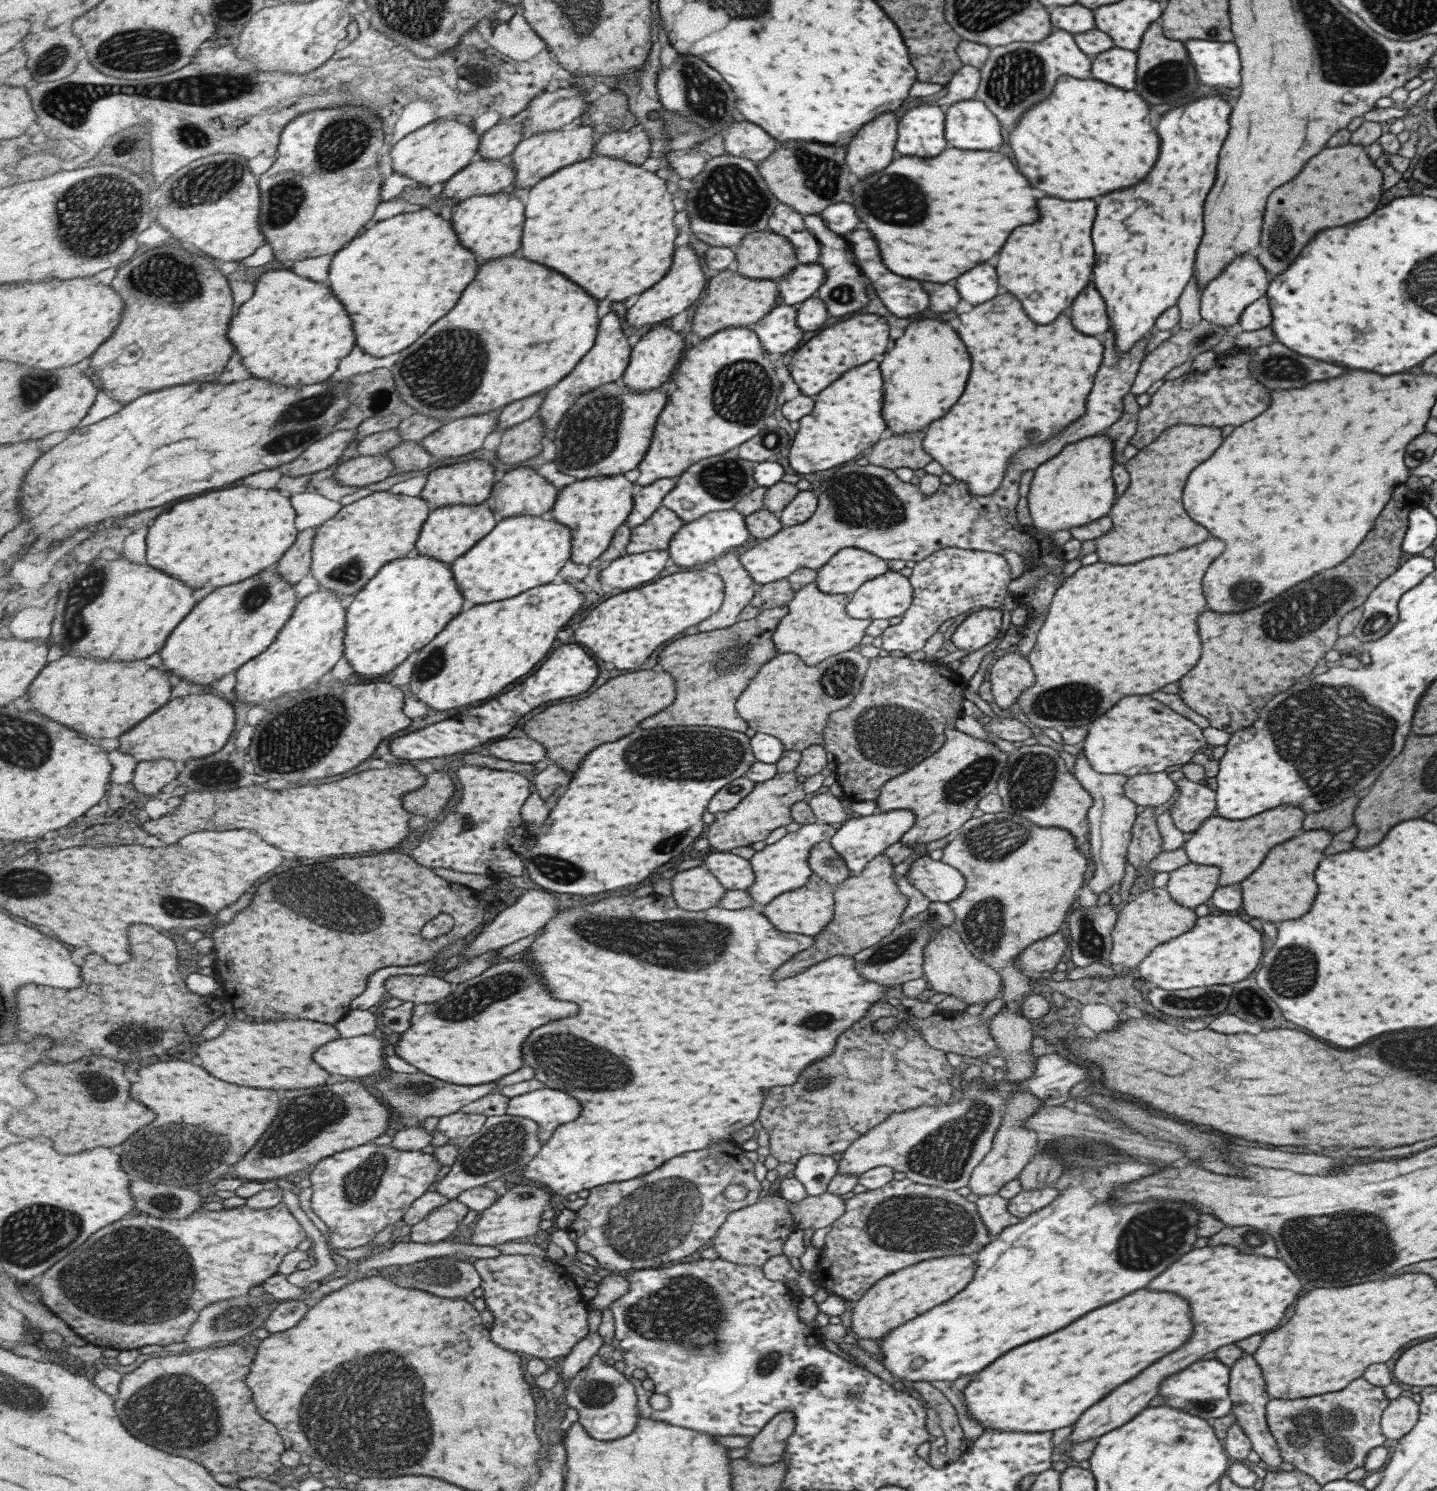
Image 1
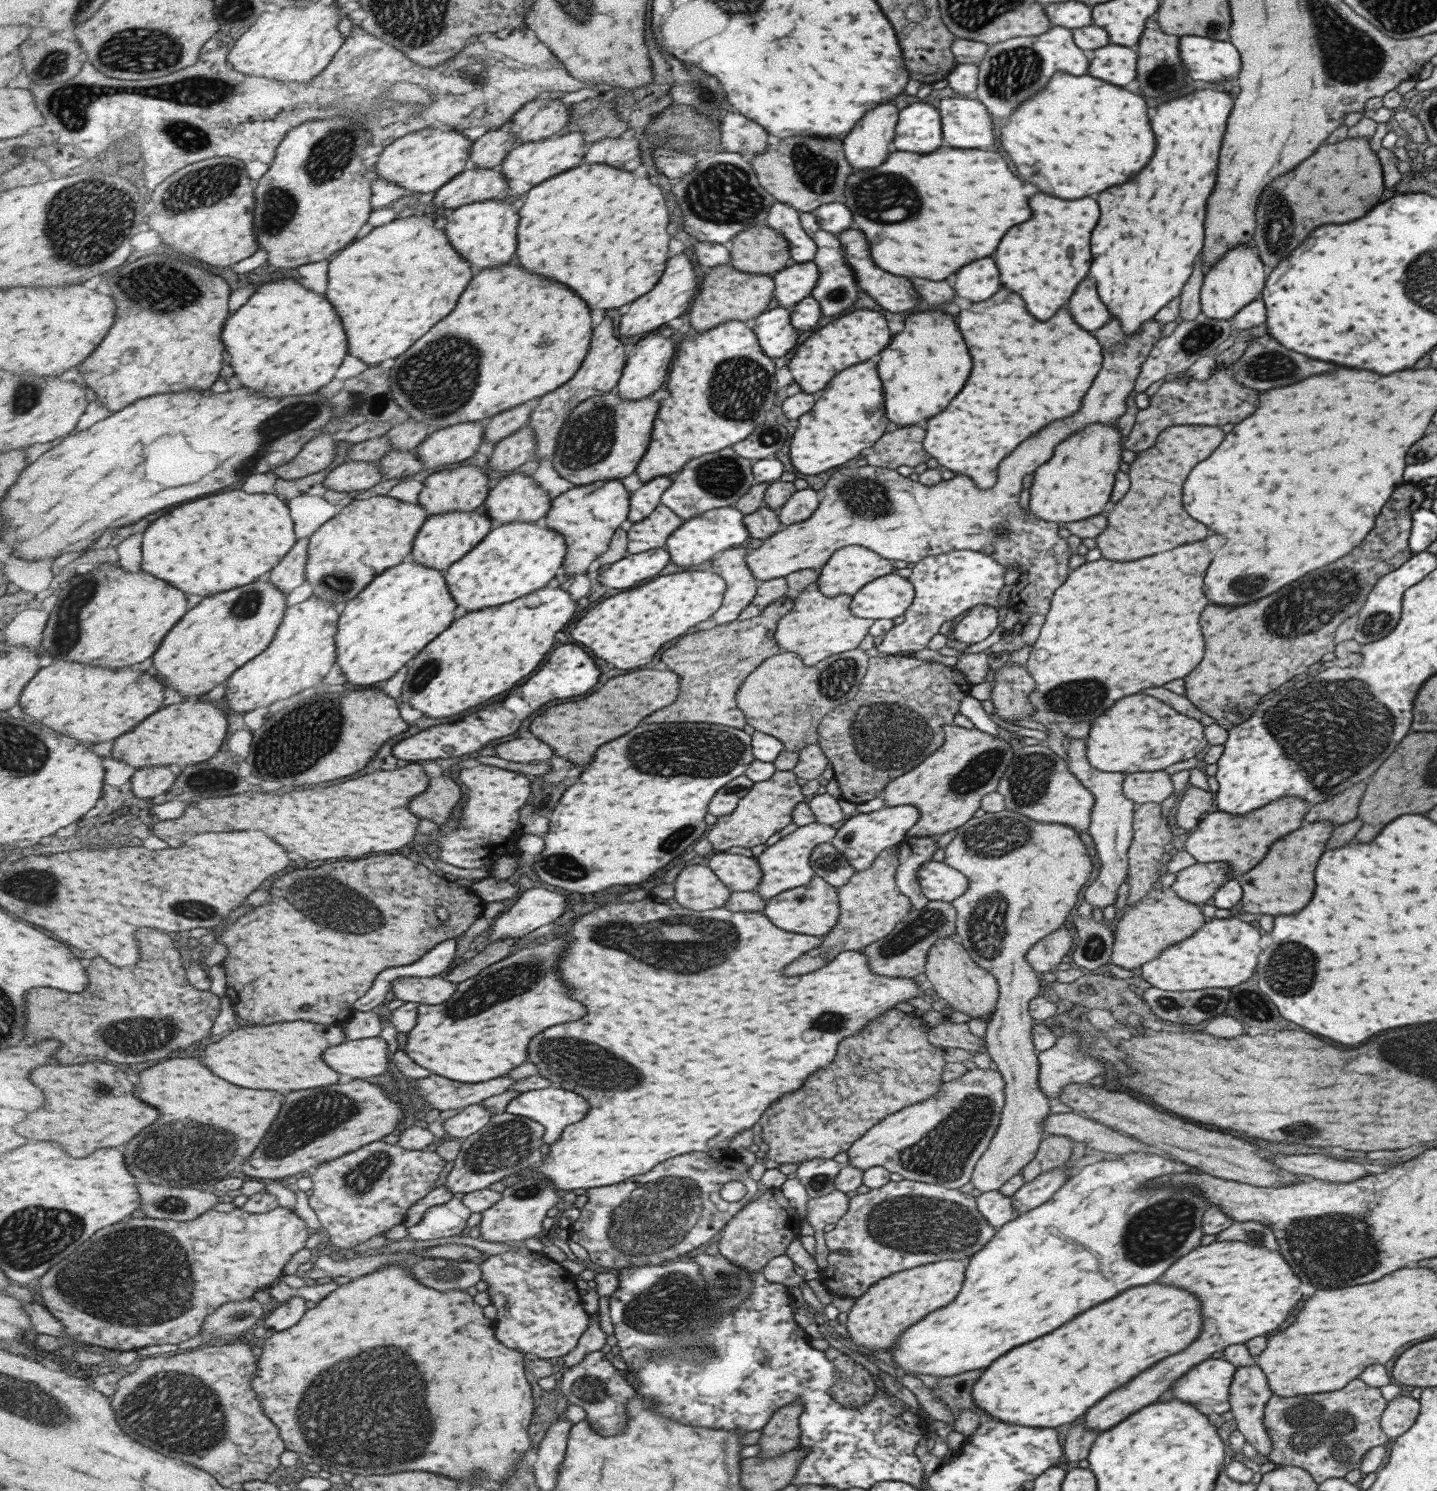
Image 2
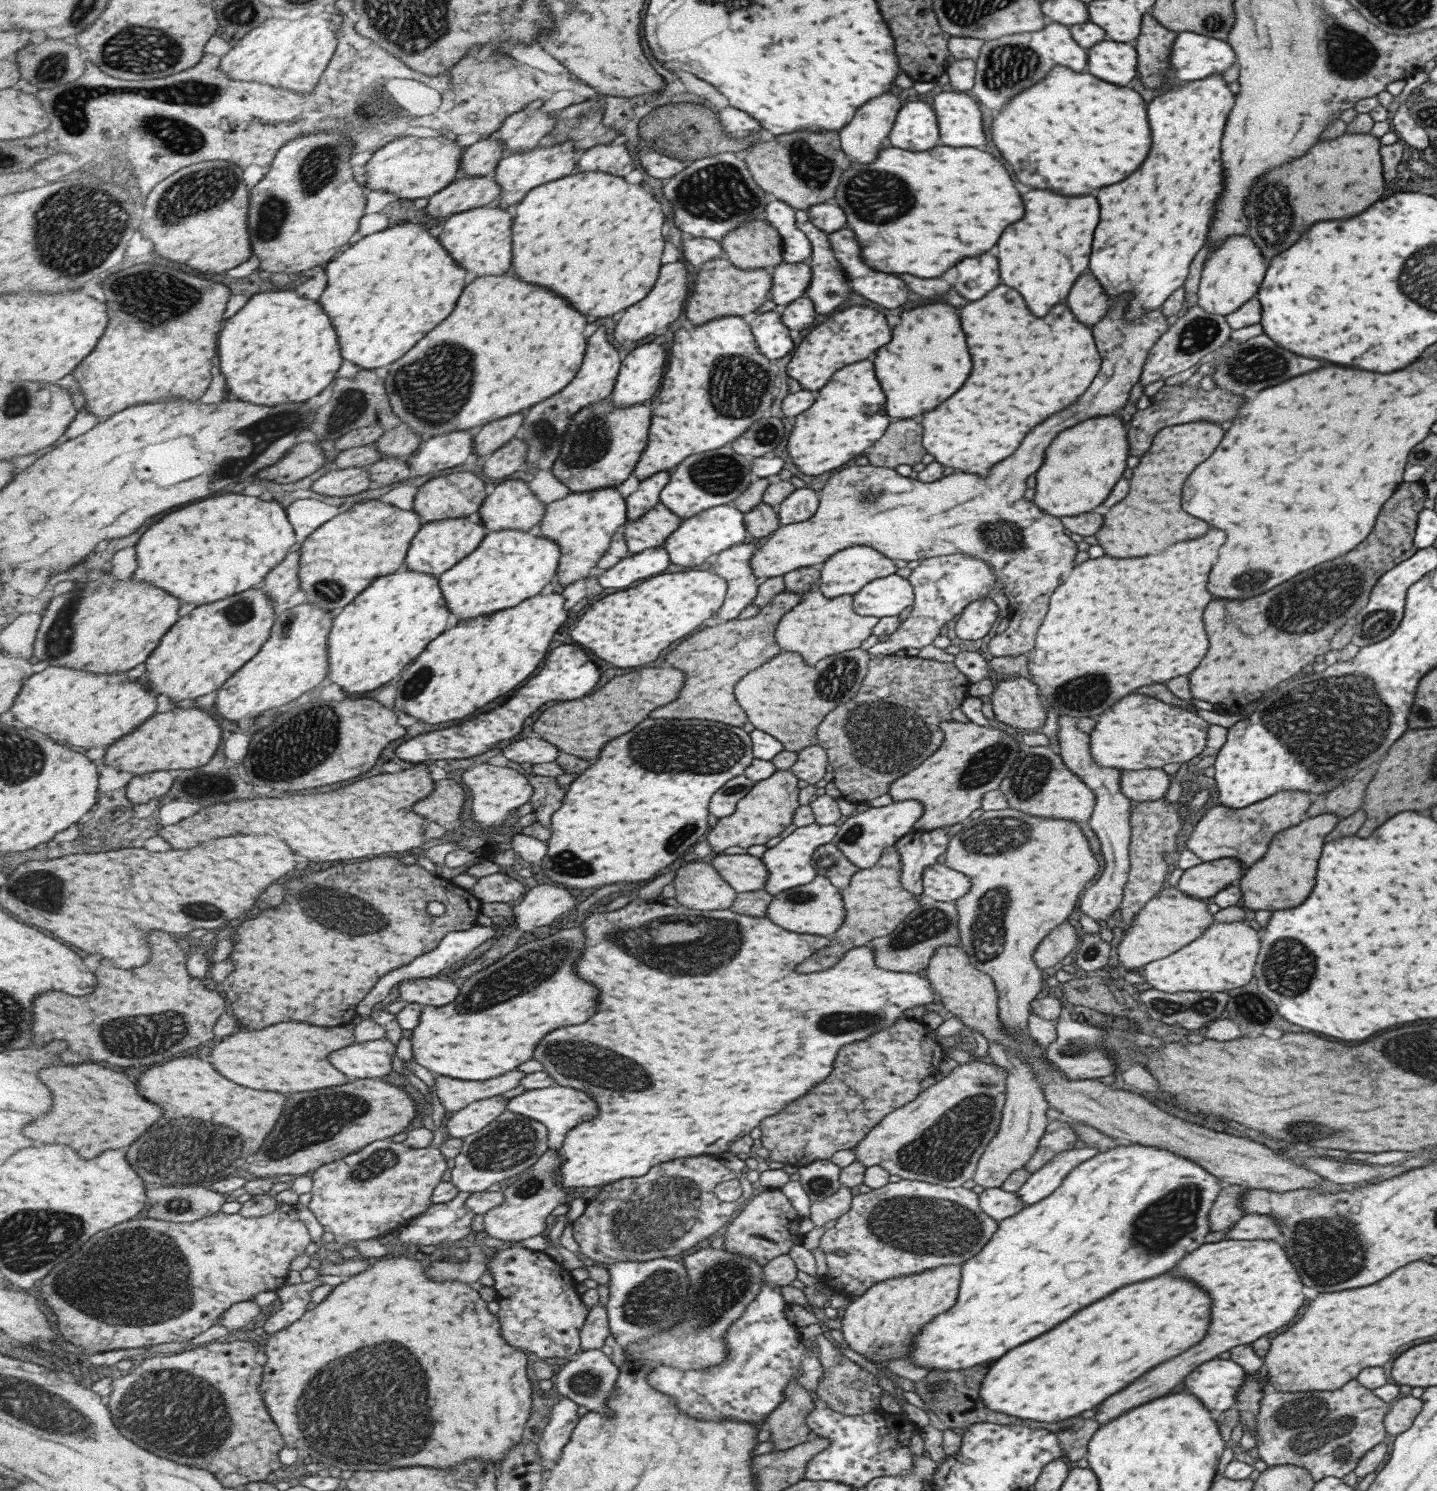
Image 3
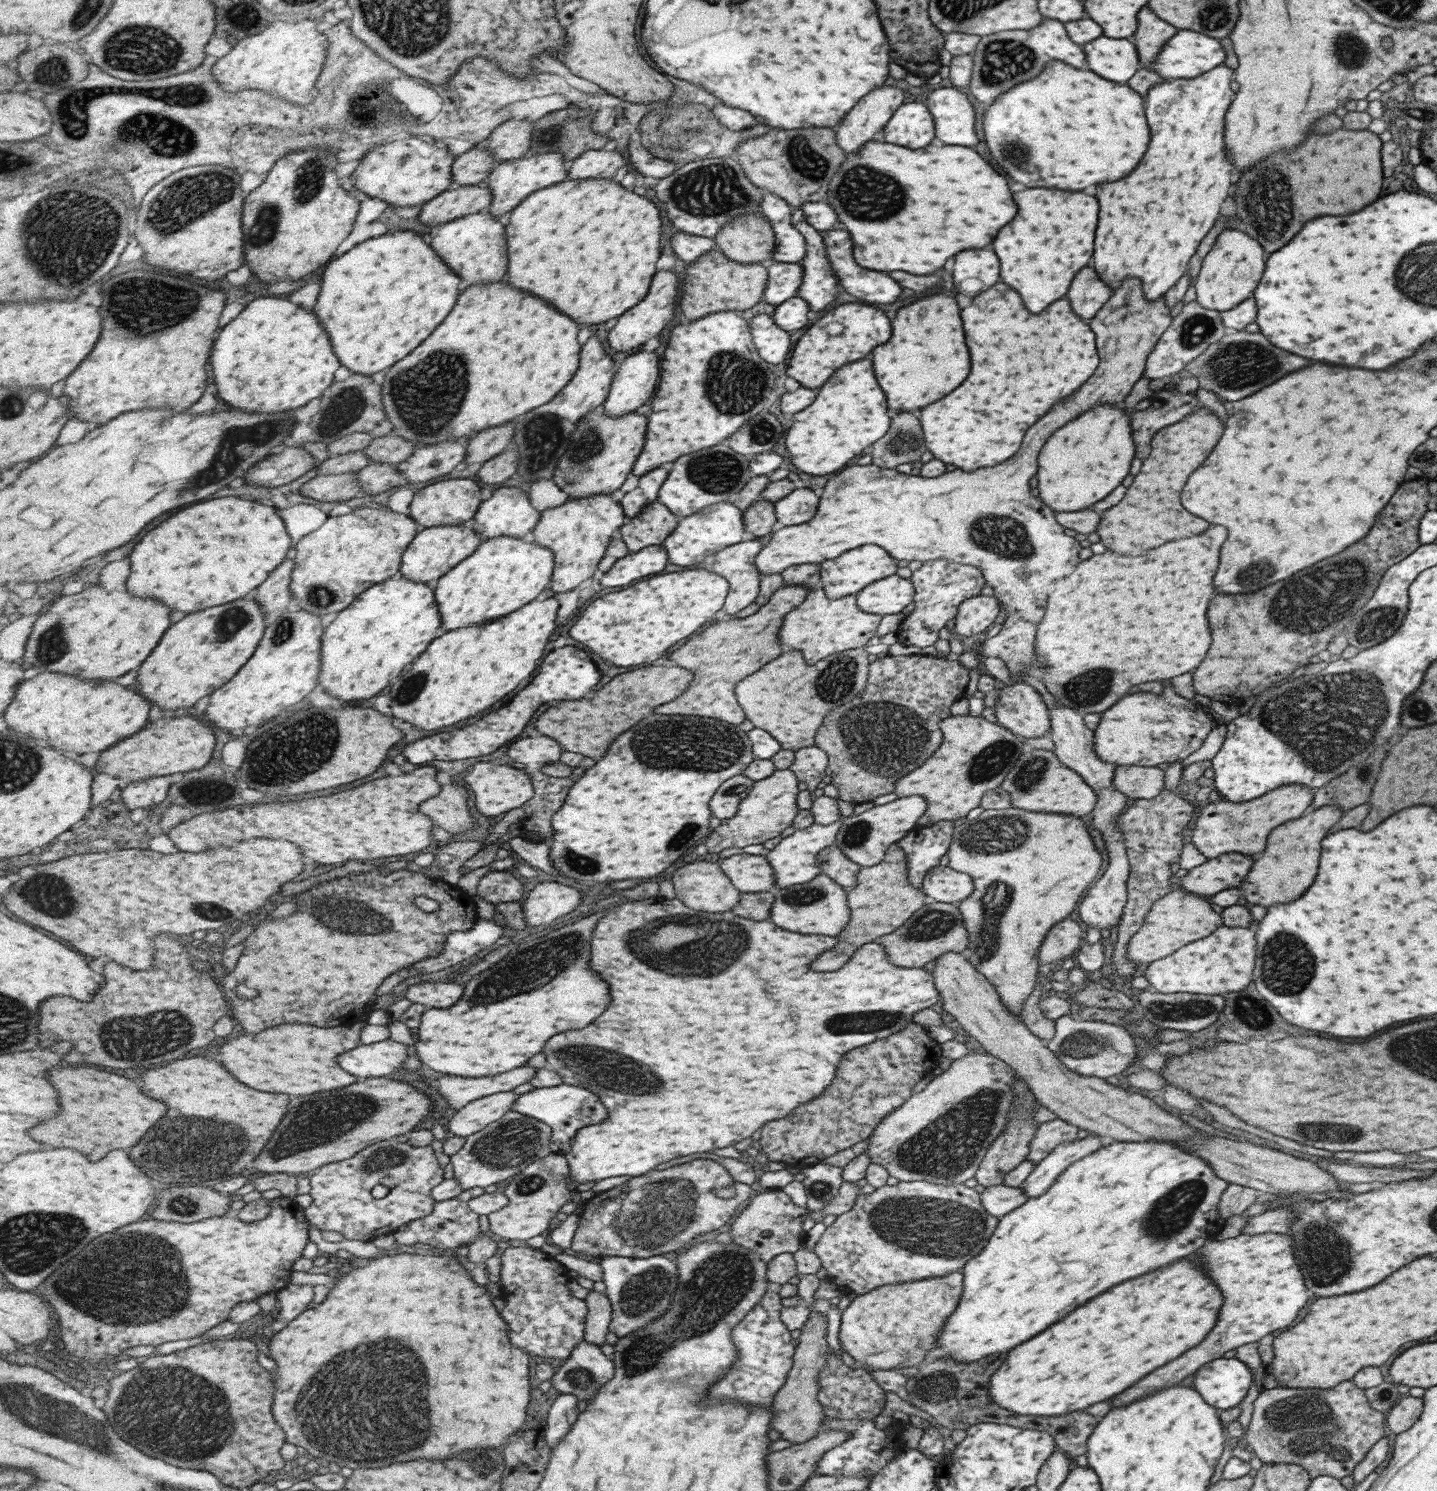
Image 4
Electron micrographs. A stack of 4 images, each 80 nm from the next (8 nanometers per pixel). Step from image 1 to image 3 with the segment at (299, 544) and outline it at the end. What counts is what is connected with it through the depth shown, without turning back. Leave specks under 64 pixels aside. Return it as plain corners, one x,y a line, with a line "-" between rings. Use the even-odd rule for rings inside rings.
300,549
288,554
288,557
273,569
271,573
265,577
263,589
267,589
267,593
271,594
273,603
277,606
287,604
291,600
291,596
300,589

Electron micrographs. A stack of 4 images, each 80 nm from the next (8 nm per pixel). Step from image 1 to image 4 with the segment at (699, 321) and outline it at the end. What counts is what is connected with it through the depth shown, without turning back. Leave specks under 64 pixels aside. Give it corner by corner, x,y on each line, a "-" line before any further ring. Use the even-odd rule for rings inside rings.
720,249
710,250
695,262
688,264
683,278
679,306
686,320
699,320
721,311
743,312
762,300
767,288
767,269
759,263
740,263
730,259

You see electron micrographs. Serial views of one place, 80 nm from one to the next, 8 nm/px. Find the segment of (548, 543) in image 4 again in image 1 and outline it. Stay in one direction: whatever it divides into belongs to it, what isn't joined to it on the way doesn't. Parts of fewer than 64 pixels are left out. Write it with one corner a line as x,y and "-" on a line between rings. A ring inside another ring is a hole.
623,474
597,476
578,480
560,491
552,508
553,519
572,530
572,560
577,564
591,564
612,545
617,529
628,522
635,505
638,488

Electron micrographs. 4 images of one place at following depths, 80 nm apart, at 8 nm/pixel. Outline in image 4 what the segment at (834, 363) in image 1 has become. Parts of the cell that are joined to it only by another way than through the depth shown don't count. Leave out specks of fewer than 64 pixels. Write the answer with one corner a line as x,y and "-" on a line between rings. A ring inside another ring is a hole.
841,304
803,332
803,336
793,346
793,354
789,356
791,364
785,368
785,374
795,378
805,388
819,388
839,366
865,358
871,348
887,340
889,320
881,310
865,304

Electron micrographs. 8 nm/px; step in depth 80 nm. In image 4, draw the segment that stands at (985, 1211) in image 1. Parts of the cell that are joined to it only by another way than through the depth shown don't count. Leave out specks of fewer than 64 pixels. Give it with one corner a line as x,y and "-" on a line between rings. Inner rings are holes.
1003,1183
986,1186
980,1193
982,1207
997,1218
1021,1206
1022,1202
1026,1202
1026,1194
1019,1187
1008,1187

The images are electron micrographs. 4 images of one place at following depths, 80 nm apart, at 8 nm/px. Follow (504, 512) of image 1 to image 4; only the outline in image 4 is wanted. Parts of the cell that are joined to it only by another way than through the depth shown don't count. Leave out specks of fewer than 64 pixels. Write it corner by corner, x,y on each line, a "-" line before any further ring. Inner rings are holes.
504,484
482,503
471,522
471,527
479,533
483,541
498,536
523,538
525,534
529,534
536,528
542,514
543,512
539,512
532,505
529,494
527,495
521,488
507,487

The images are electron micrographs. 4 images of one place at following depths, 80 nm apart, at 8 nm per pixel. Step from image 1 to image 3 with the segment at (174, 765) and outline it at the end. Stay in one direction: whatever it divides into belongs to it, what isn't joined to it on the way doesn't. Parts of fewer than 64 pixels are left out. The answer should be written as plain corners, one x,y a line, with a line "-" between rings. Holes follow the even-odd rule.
158,770
157,772
135,775
126,786
126,798
137,805
147,804
155,798
160,800
171,790
171,786
175,784
175,777
179,773

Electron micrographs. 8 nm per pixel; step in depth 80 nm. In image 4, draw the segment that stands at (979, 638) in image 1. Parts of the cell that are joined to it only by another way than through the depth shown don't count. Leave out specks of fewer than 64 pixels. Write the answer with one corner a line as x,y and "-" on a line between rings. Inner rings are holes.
977,595
963,600
957,606
954,616
954,636
982,635
985,630
993,625
999,608
997,600
991,595

